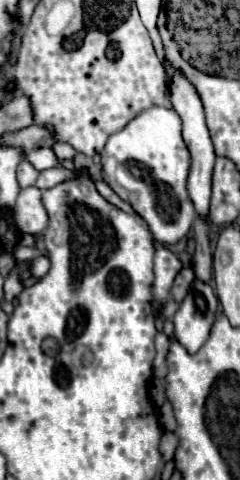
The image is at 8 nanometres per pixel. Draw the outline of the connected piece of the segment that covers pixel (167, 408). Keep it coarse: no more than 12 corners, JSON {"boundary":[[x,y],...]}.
{"boundary":[[166,401],[160,407],[160,425],[166,431],[176,429],[172,405]]}

